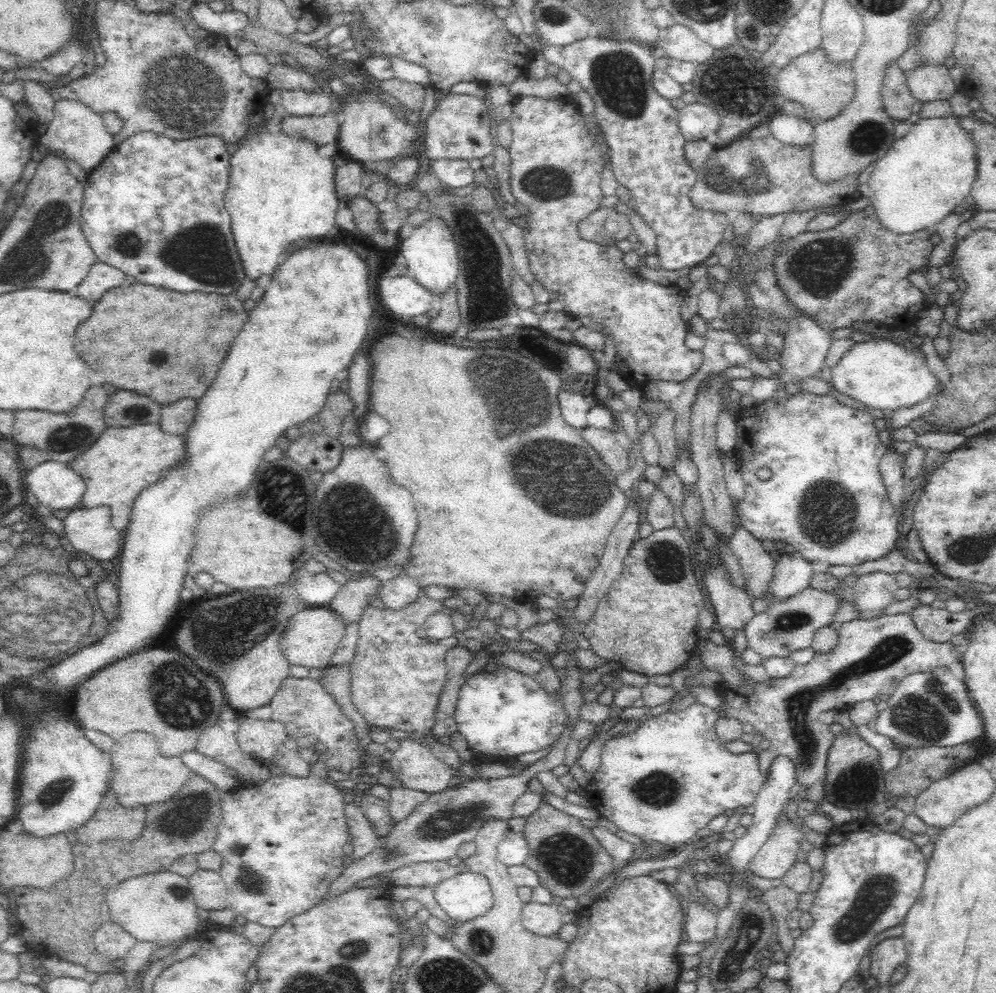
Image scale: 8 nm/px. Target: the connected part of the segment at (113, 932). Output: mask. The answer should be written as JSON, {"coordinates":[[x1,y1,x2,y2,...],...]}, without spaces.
{"coordinates":[[108,920,93,932,93,942,107,962,120,963,137,940,119,924]]}

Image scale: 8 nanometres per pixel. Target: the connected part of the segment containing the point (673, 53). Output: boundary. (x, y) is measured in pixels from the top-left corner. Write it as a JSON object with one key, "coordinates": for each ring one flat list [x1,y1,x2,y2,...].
{"coordinates":[[674,23,661,29,657,45,664,48,668,57,686,60,701,65,714,52,713,46,698,38,698,35,687,26]]}

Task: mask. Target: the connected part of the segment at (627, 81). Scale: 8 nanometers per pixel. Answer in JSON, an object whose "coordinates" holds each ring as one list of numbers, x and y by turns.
{"coordinates":[[590,36,556,47,544,43,539,51,548,63,565,70,572,80,578,81,595,103,594,120,606,136,610,147,610,167,619,184,628,190,637,208,637,214,656,233,657,256,660,268,664,270,689,270,709,257,714,248,729,236,730,224,724,213,696,209,690,202,690,191,697,174,684,157,686,139,678,127,679,112,670,105,668,99,656,93,652,80,656,70,653,50,644,48,631,40,608,40,607,36]]}

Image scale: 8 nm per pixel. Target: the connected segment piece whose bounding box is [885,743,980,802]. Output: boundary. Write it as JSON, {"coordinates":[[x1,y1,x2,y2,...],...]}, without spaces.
{"coordinates":[[962,743,953,747,936,745,923,747,906,746,906,748,901,751,898,765,887,773,885,787,889,802,895,798,904,796,904,794,915,797,920,796,932,782,948,776,954,768,966,764,968,760,978,760,979,753,972,743]]}

